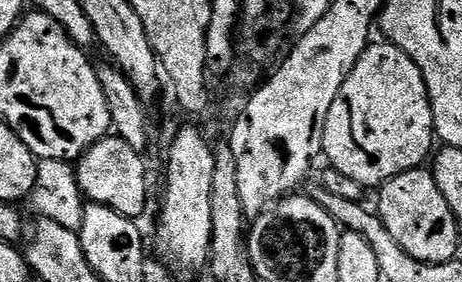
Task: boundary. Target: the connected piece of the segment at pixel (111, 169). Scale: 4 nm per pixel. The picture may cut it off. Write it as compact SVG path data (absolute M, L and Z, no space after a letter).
M118 137L99 139L85 155L80 156L75 164L76 180L80 186L80 192L85 200L106 205L118 214L126 216L127 219L139 220L139 215L148 207L148 171L144 168L144 158L141 152L135 151L130 145L126 145L126 141Z

